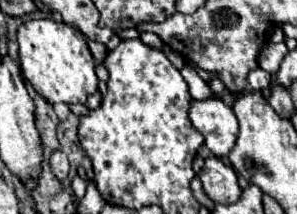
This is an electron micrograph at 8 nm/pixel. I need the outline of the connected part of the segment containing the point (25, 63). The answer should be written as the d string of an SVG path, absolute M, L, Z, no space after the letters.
M33 19L19 27L17 41L21 73L47 103L85 103L89 95L97 93L95 61L85 35L77 29L53 19Z

